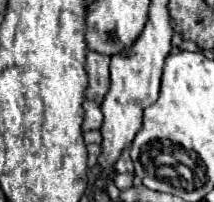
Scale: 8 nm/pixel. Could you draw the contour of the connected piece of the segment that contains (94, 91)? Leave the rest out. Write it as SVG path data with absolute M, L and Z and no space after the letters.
M95 51L87 53L87 75L89 75L89 89L87 89L87 99L95 103L103 103L103 97L109 91L109 57L99 55Z

